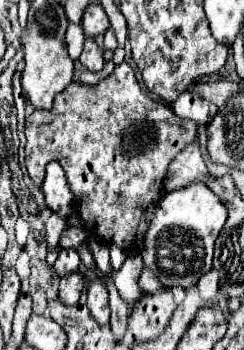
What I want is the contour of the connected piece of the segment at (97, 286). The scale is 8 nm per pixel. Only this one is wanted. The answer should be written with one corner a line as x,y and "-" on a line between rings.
99,279
91,281
91,285
87,289
87,307
91,311
91,317
99,325
109,323
109,295
107,295
105,285

